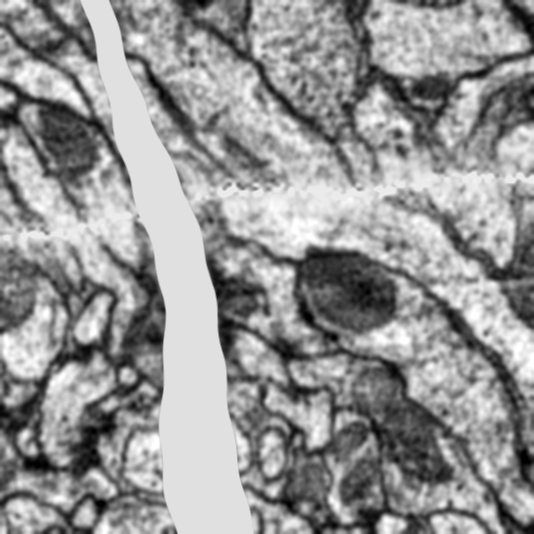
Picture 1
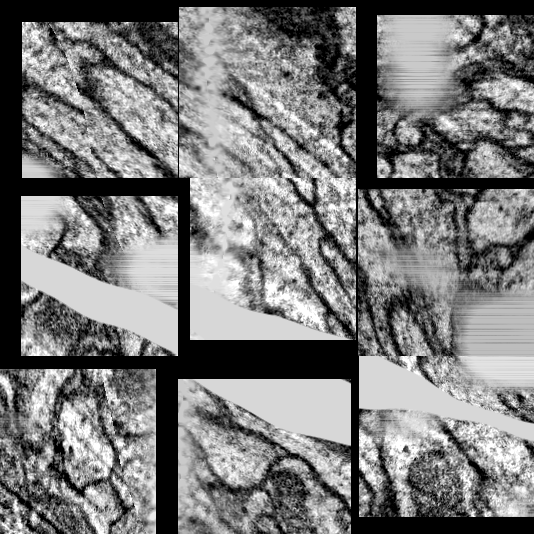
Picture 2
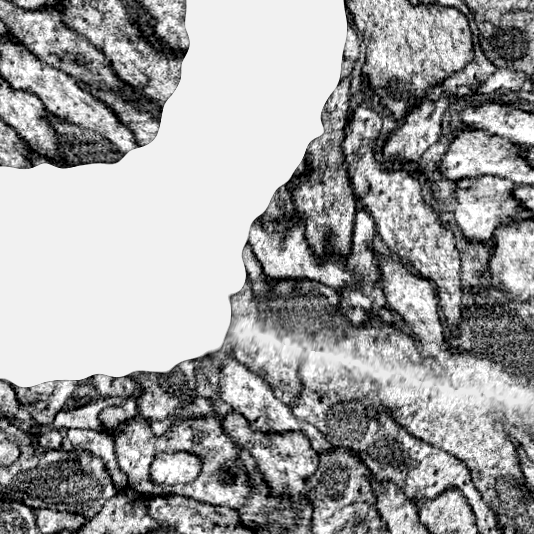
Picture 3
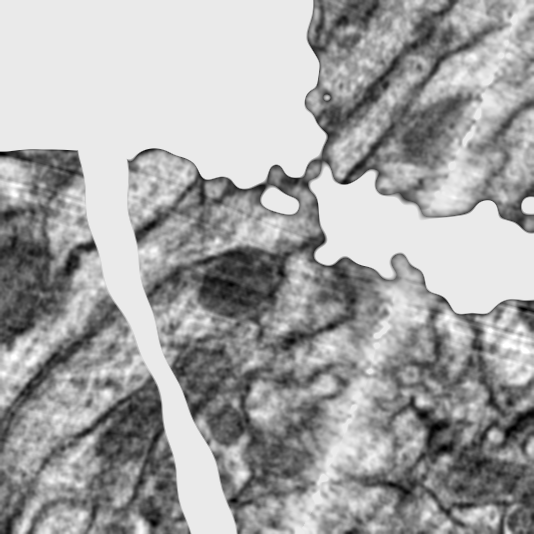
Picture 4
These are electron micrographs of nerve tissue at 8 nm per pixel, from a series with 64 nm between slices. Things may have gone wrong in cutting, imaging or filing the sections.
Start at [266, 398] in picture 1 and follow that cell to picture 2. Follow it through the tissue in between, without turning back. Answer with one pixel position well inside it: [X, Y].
[237, 454]

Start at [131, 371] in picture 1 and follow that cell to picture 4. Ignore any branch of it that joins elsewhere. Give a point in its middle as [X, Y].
[412, 374]

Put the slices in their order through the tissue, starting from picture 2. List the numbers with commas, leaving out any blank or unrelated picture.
2, 3, 4, 1

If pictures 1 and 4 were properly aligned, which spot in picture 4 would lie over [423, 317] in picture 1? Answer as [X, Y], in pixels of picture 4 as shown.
[174, 301]

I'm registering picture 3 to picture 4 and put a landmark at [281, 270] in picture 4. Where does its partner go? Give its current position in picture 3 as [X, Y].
[254, 294]

